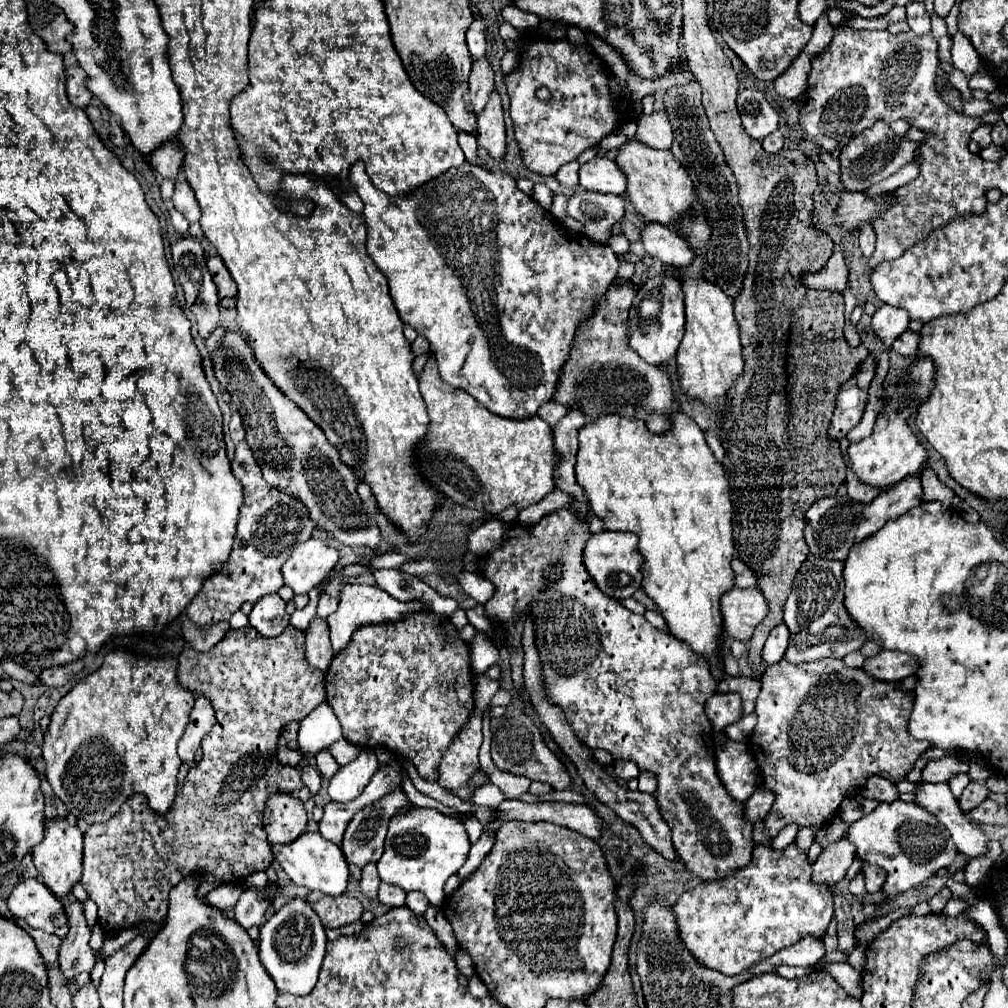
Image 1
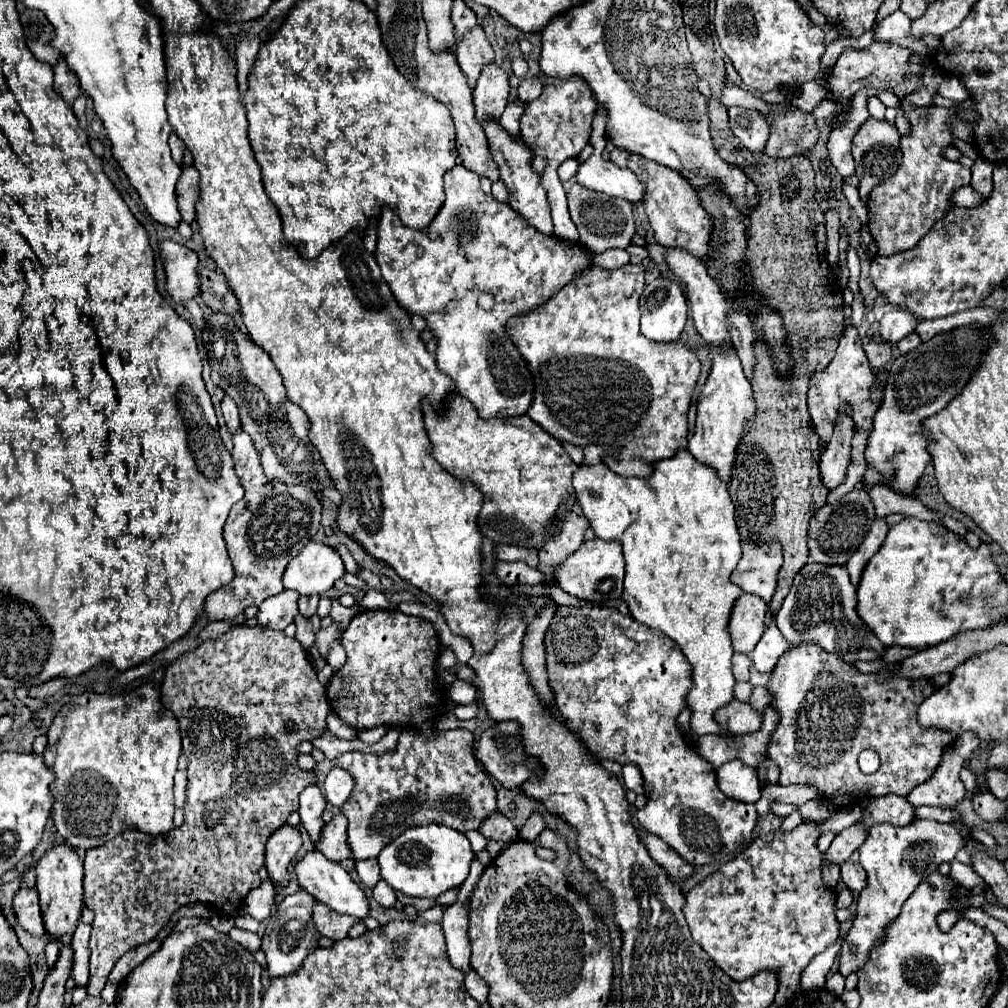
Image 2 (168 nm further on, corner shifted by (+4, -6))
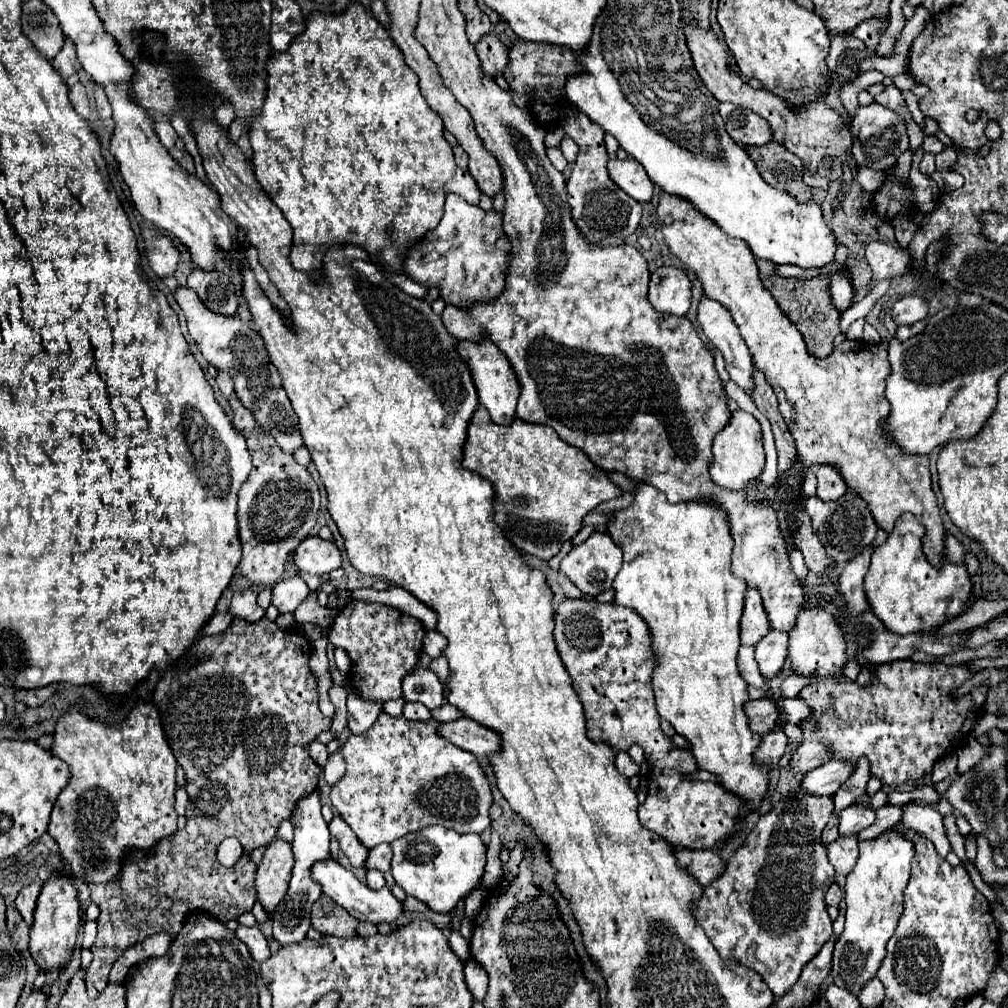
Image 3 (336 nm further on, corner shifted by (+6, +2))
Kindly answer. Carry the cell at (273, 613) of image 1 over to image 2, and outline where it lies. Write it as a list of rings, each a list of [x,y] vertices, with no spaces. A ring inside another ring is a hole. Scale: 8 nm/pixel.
[[[281,591],[273,597],[267,597],[259,605],[257,613],[257,625],[271,631],[283,631],[297,613],[297,593],[293,591]]]

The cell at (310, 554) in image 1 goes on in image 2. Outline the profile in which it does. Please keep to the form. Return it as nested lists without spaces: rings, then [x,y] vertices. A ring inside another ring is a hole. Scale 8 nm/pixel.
[[[309,541],[303,551],[289,561],[283,573],[283,585],[299,595],[321,595],[343,575],[345,567],[339,553],[323,543]]]

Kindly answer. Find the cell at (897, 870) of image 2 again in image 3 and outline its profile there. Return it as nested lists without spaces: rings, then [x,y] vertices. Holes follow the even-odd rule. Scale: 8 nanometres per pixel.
[[[885,831],[871,841],[859,841],[859,859],[855,869],[847,873],[843,887],[847,903],[845,931],[837,939],[833,951],[831,973],[837,987],[845,987],[853,995],[859,995],[863,985],[875,977],[887,953],[885,945],[903,913],[903,891],[909,881],[913,855],[913,843],[899,837],[895,831]]]

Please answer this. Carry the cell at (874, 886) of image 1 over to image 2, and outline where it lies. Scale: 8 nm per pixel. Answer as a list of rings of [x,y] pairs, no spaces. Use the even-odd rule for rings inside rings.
[[[851,859],[841,865],[841,879],[853,893],[861,893],[861,889],[865,889],[865,869]]]

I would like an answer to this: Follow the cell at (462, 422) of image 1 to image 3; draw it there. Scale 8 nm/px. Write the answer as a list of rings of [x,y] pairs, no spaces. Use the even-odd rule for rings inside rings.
[[[483,405],[475,411],[463,447],[463,467],[479,473],[495,487],[495,521],[513,545],[549,561],[565,541],[583,527],[583,519],[599,503],[621,497],[623,491],[597,469],[585,453],[567,445],[547,425],[515,419],[513,425],[495,425]]]

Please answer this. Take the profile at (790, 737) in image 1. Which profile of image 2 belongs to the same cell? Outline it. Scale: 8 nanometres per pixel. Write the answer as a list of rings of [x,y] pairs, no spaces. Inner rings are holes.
[[[805,643],[805,645],[791,647],[789,651],[785,651],[783,657],[779,659],[779,663],[775,665],[771,677],[769,677],[767,689],[769,689],[769,693],[771,693],[771,703],[769,703],[769,705],[773,705],[773,709],[777,709],[777,713],[781,713],[781,721],[777,723],[777,729],[773,731],[773,737],[771,737],[771,741],[769,741],[769,759],[775,761],[775,763],[779,765],[779,769],[781,769],[781,775],[779,775],[777,783],[779,783],[779,785],[791,785],[791,783],[805,785],[805,783],[809,783],[809,785],[813,785],[813,787],[817,789],[819,797],[825,799],[825,801],[831,801],[835,809],[851,809],[851,807],[859,805],[863,799],[869,799],[869,797],[883,797],[883,795],[887,795],[887,793],[895,793],[895,795],[907,797],[913,787],[925,783],[925,781],[933,775],[935,767],[937,767],[939,761],[941,761],[943,749],[945,749],[947,745],[951,745],[953,739],[955,739],[955,737],[953,737],[951,733],[947,733],[947,731],[941,731],[941,729],[923,729],[923,727],[917,725],[917,707],[935,691],[935,687],[929,685],[927,679],[901,679],[901,677],[883,679],[883,677],[879,677],[879,675],[863,675],[863,673],[859,673],[851,663],[847,663],[847,661],[835,657],[835,655],[827,655],[819,645],[809,645],[809,643]],[[865,749],[873,749],[873,751],[877,751],[879,757],[881,757],[881,767],[879,767],[879,771],[873,773],[873,775],[861,773],[861,769],[859,769],[859,765],[857,765],[857,755],[859,755],[861,751],[865,751]]]

